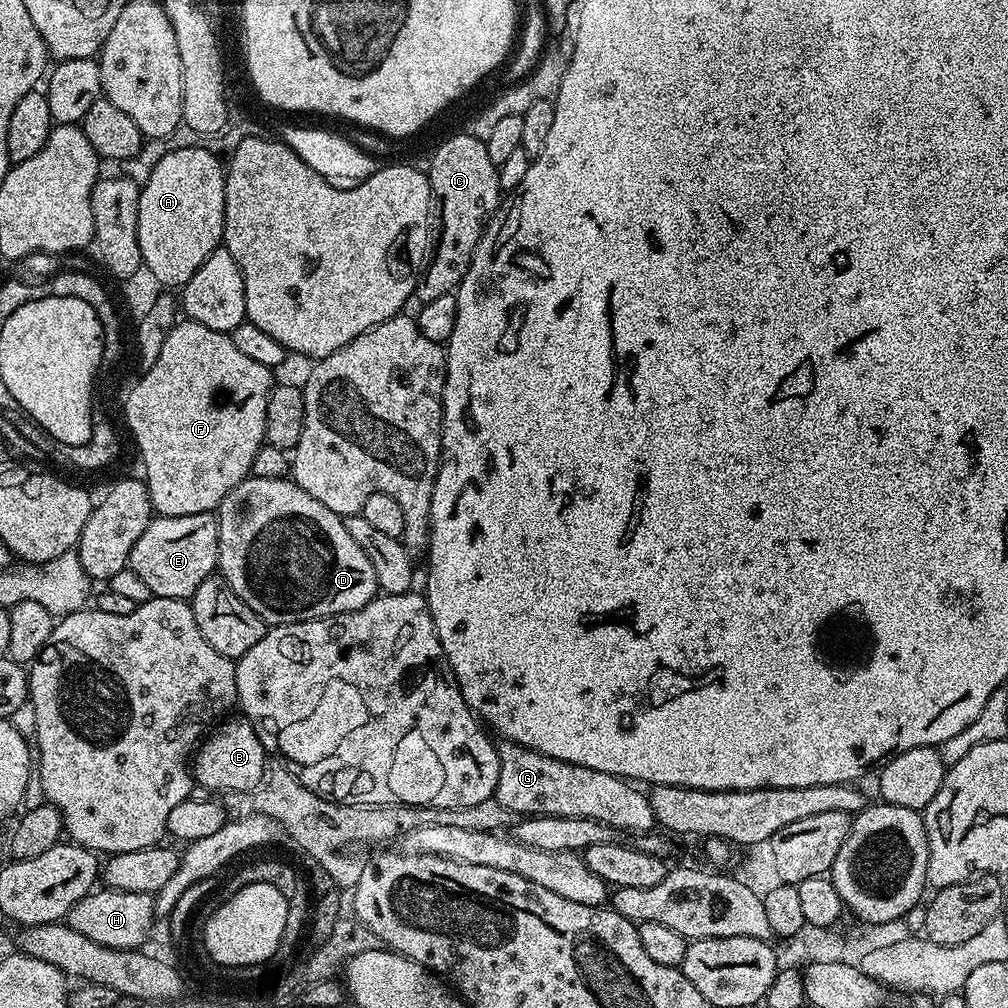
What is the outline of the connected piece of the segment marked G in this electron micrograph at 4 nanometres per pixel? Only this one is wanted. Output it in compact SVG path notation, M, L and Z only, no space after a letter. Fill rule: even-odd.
M500 742L496 744L500 759L495 803L509 814L520 818L530 816L573 816L590 818L606 824L613 830L648 834L657 827L649 793L623 776L590 770L558 758L550 758L521 744ZM517 812L517 813L516 813Z

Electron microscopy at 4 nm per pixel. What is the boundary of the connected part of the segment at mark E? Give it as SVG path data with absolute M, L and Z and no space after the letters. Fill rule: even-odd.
M211 512L188 514L186 516L161 516L152 518L142 536L132 550L130 568L146 582L153 596L165 596L175 600L188 600L206 577L213 575L218 568L218 526L219 519Z

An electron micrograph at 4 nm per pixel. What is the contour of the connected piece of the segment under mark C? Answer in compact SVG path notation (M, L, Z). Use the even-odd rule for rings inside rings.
M460 130L457 136L442 141L437 146L436 153L431 153L430 168L426 175L432 187L432 195L438 201L438 239L435 241L434 251L425 267L423 277L416 285L414 296L420 304L434 302L434 298L442 298L442 294L453 294L459 288L462 278L466 278L470 270L474 250L478 250L478 242L484 236L488 221L497 215L496 207L500 204L500 196L502 197L498 166L490 162L490 154L484 141L469 136L464 130Z

